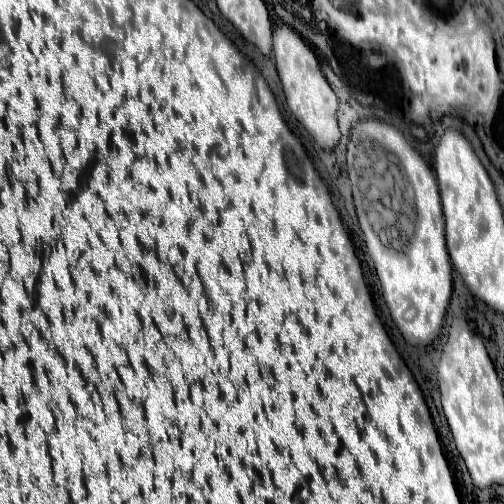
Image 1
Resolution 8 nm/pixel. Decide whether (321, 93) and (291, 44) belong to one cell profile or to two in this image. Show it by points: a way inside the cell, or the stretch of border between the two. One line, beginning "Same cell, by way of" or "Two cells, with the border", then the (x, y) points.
Same cell, by way of (296, 74)

